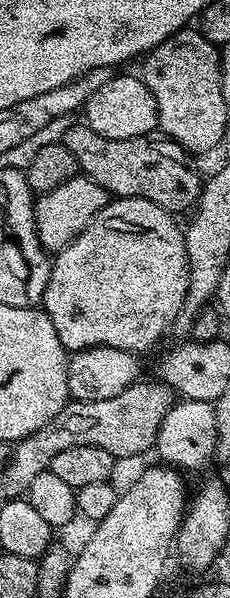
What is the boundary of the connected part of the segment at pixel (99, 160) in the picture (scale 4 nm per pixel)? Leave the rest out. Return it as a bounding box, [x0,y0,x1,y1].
[61,122,201,213]

